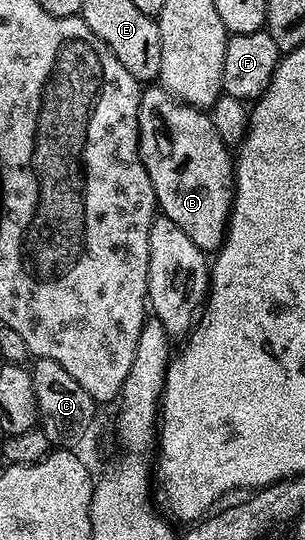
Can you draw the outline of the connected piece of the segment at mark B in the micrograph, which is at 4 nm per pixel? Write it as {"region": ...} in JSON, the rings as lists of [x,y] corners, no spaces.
{"region":[[[162,87],[140,92],[137,123],[139,158],[153,183],[158,212],[173,219],[199,249],[218,250],[235,203],[232,150],[217,135],[217,127],[204,110],[185,104]]]}

